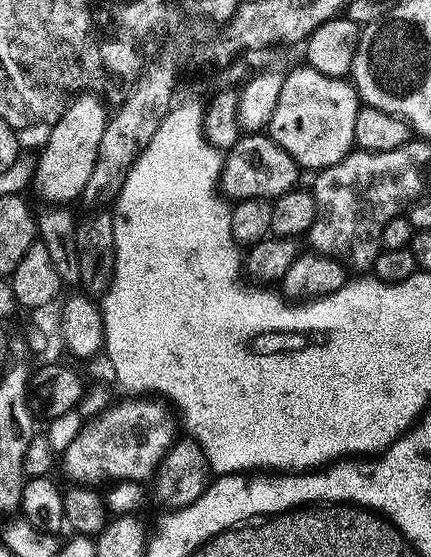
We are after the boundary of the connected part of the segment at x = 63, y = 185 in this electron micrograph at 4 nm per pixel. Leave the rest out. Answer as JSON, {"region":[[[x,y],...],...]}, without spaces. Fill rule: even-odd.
{"region":[[[81,95],[72,100],[67,106],[67,110],[57,119],[55,124],[50,126],[47,142],[43,145],[43,150],[37,153],[37,160],[34,162],[35,171],[33,174],[33,188],[35,193],[46,204],[51,207],[63,207],[69,202],[78,202],[83,196],[85,187],[89,183],[89,175],[93,175],[93,163],[97,163],[97,147],[101,147],[101,135],[106,129],[109,120],[108,106],[104,104],[98,96]]]}

